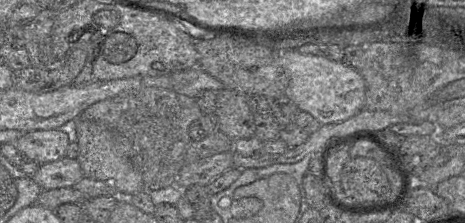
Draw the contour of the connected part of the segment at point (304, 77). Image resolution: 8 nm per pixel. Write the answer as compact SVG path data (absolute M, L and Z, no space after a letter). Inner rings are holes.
M296 49L277 51L277 54L280 65L289 77L286 97L299 111L310 113L321 125L342 122L365 108L365 81L357 69L342 61L304 55Z

